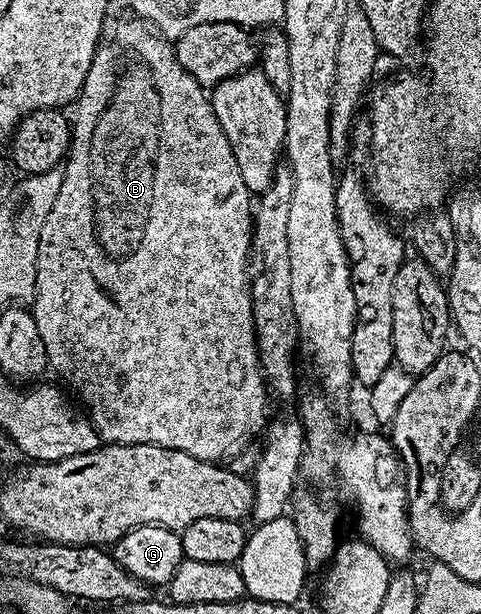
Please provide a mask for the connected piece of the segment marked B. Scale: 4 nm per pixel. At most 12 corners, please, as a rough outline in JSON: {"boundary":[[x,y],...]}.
{"boundary":[[138,17],[95,47],[33,313],[104,443],[268,417],[253,195]]}

